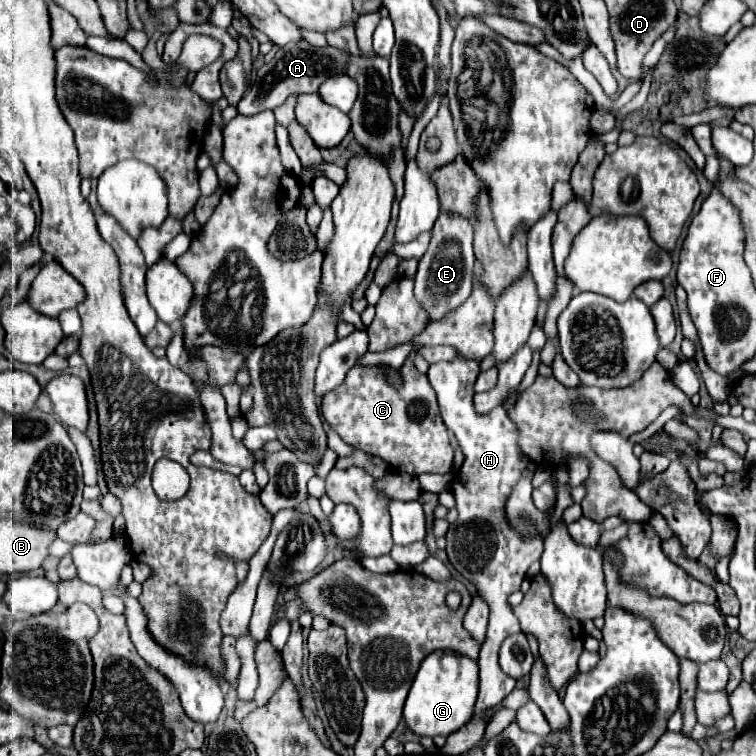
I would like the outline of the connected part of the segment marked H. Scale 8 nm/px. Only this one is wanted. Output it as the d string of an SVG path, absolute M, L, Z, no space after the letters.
M459 356L447 364L429 366L429 382L437 392L441 418L449 430L453 430L463 454L465 462L455 474L455 482L451 490L455 492L459 518L449 526L447 532L447 556L457 572L461 572L469 582L477 586L477 592L489 604L489 626L487 640L481 646L479 654L479 698L475 704L475 712L497 706L511 690L513 678L503 674L497 664L499 648L503 640L515 632L521 632L519 620L513 614L507 598L515 590L521 588L525 580L527 568L541 558L543 540L535 540L535 536L519 536L507 520L503 520L503 504L511 494L511 484L519 480L521 470L529 464L527 456L521 454L517 446L515 424L509 420L503 404L493 408L487 414L477 414L473 410L473 384L479 374L479 360L459 360Z

